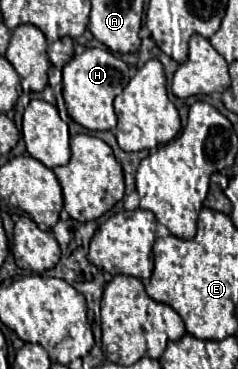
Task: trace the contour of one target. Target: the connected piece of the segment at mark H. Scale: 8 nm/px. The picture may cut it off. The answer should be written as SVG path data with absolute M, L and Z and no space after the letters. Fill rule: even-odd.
M98 47L84 49L80 55L74 55L72 61L66 63L62 69L62 87L64 87L62 93L68 115L90 131L114 129L116 121L114 121L112 101L128 81L130 81L130 71L122 59L114 57L106 49L98 49Z

